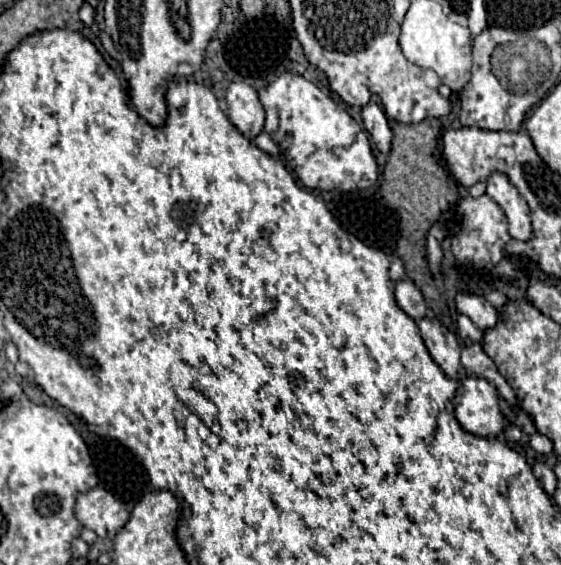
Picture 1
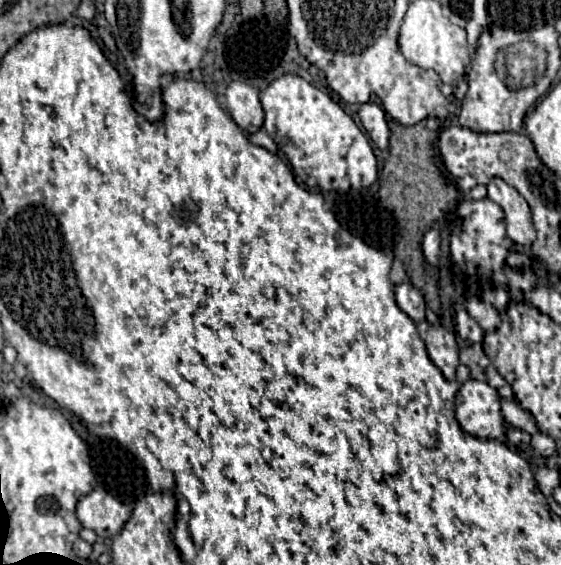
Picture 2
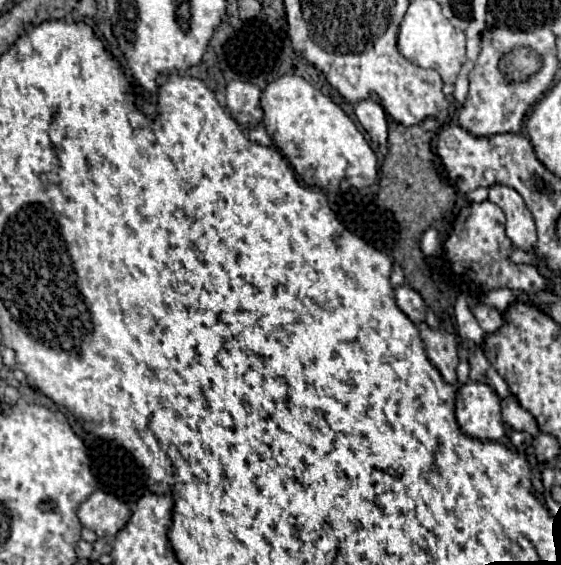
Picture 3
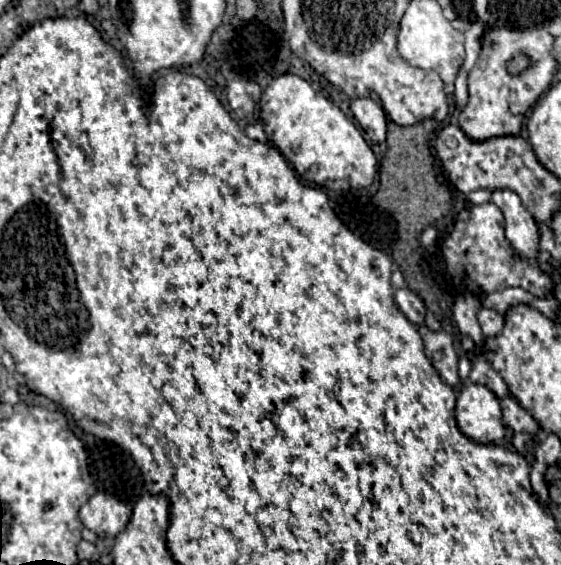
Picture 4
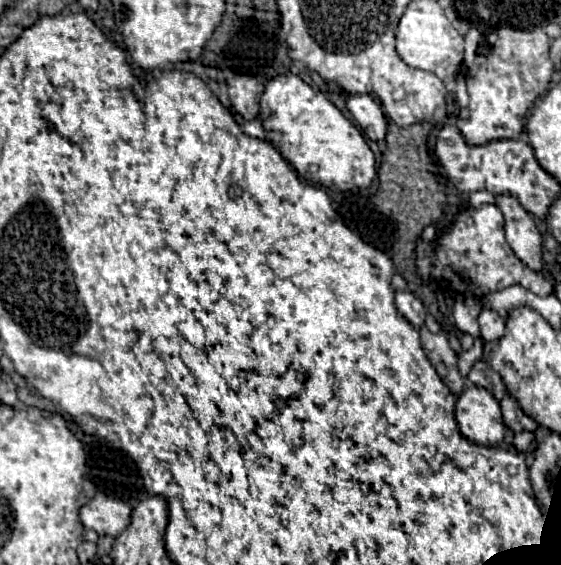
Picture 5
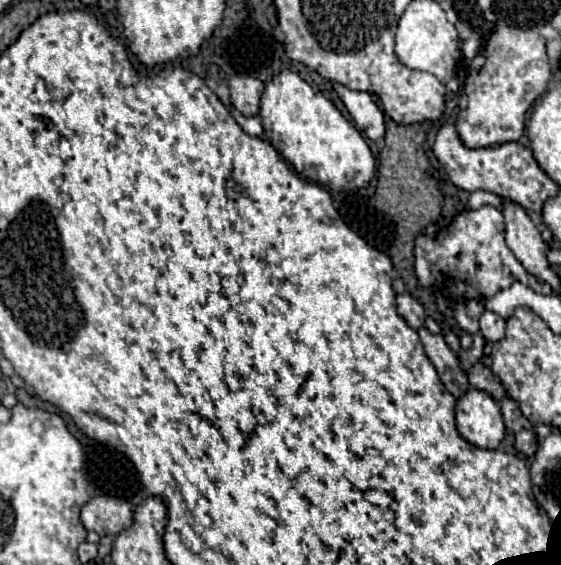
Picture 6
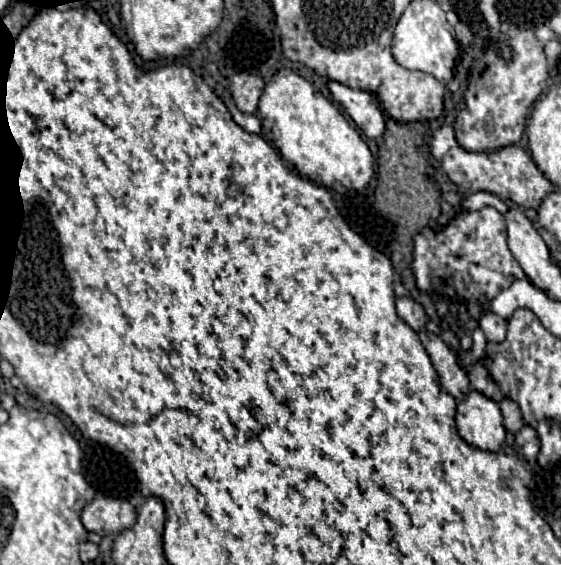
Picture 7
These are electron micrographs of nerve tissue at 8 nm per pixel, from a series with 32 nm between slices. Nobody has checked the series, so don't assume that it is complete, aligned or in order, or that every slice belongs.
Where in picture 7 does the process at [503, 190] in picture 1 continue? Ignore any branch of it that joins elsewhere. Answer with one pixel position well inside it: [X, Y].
[526, 244]

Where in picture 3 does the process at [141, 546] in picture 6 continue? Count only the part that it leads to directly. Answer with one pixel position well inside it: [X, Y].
[142, 555]

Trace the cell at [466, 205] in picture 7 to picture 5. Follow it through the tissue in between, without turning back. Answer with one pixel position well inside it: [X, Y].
[480, 198]

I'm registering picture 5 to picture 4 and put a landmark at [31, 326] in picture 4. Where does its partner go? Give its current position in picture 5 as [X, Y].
[31, 326]

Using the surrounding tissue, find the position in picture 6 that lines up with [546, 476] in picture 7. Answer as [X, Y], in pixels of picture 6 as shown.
[546, 476]

